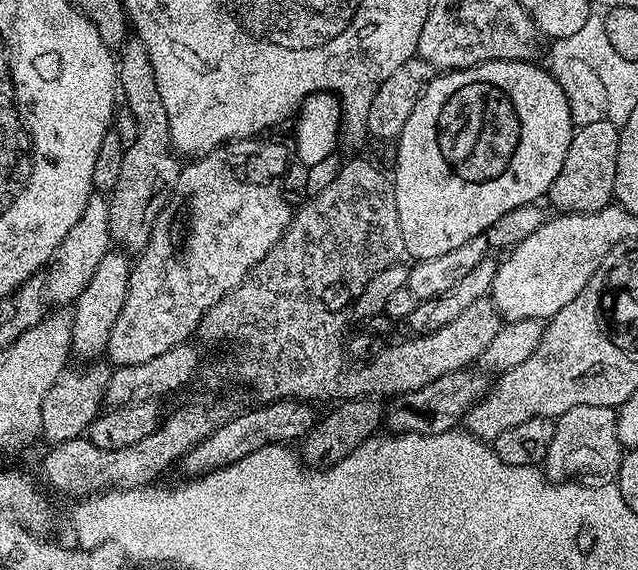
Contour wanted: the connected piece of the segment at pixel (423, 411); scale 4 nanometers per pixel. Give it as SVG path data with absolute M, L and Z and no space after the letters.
M473 367L461 368L452 374L444 374L444 378L436 378L436 382L425 382L415 386L410 392L403 392L397 398L394 409L387 411L384 424L391 433L415 432L431 436L455 429L465 417L466 411L488 391L487 373Z

